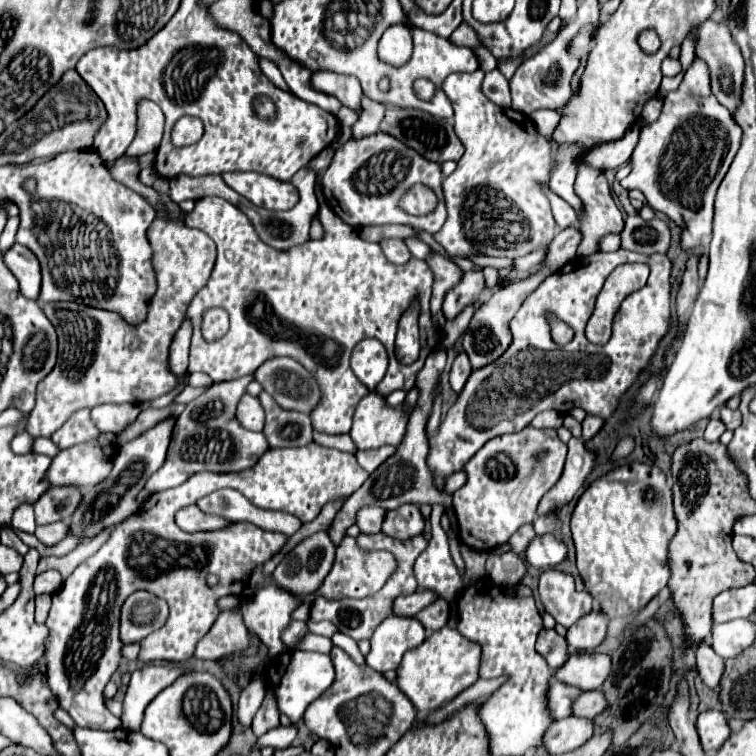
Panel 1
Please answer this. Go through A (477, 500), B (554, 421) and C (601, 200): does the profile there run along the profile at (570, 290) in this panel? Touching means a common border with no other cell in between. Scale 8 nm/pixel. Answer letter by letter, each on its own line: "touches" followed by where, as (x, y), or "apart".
A: touches (491, 438)
B: touches (547, 410)
C: touches (589, 254)

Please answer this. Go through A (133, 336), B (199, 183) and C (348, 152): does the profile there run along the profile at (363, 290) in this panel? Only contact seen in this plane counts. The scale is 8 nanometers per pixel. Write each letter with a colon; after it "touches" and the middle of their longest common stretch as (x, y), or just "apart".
A: touches (214, 261)
B: touches (219, 197)
C: touches (341, 218)

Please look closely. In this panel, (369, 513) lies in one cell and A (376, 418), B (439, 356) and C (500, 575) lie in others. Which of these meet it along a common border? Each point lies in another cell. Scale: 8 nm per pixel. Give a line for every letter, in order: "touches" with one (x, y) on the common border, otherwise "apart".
A: apart
B: touches (366, 505)
C: apart

